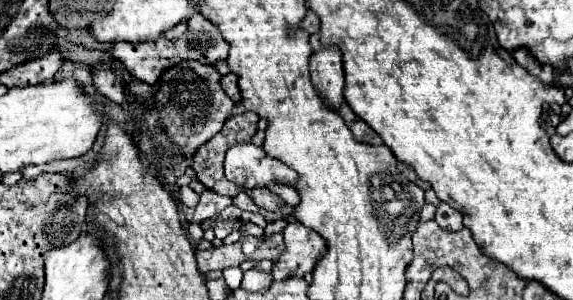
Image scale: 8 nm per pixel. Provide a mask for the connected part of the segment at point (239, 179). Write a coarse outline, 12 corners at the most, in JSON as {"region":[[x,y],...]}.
{"region":[[263,146],[227,150],[225,176],[241,188],[295,186],[299,174]]}

